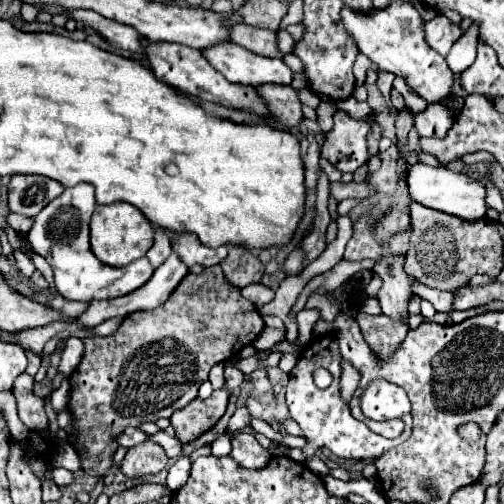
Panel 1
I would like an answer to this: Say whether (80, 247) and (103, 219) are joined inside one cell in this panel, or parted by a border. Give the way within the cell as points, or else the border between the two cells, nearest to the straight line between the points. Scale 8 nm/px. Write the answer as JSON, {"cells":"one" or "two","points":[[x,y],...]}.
{"cells":"two","points":[[97,205],[89,227],[89,241],[94,256],[100,262],[114,268],[126,267],[134,262],[134,260],[146,257]]}

